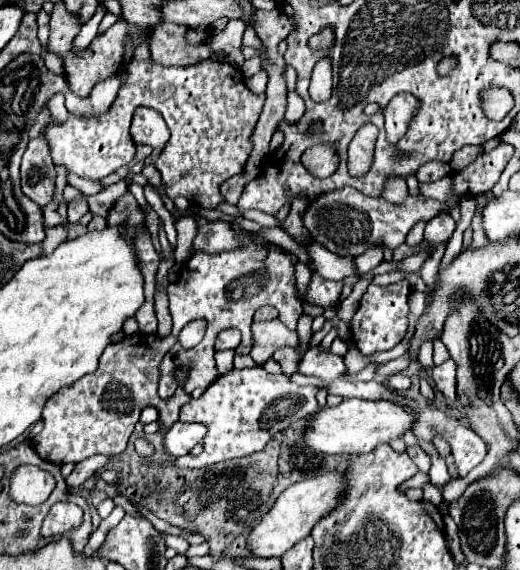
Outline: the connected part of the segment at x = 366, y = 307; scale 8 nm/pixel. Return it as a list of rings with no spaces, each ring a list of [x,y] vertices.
[[[398,281],[388,287],[372,285],[364,293],[358,311],[352,317],[352,339],[362,355],[372,355],[378,351],[388,351],[400,343],[408,327],[408,295],[410,285],[408,281]]]

